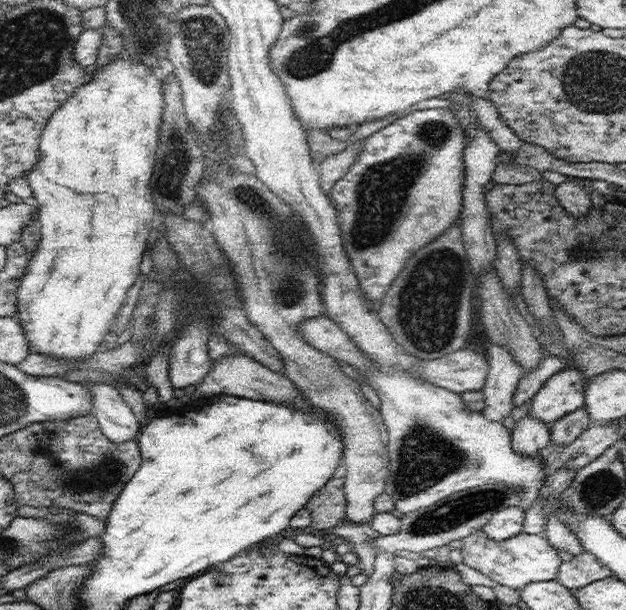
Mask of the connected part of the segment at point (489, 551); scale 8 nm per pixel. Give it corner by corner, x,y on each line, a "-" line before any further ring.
483,529
477,530
462,539
463,563
487,575
494,584
500,583
511,589
523,589
528,583
536,581
555,580
559,566
563,563
558,550
551,547
545,535
531,535
525,532
518,533
509,539
495,541
484,533

